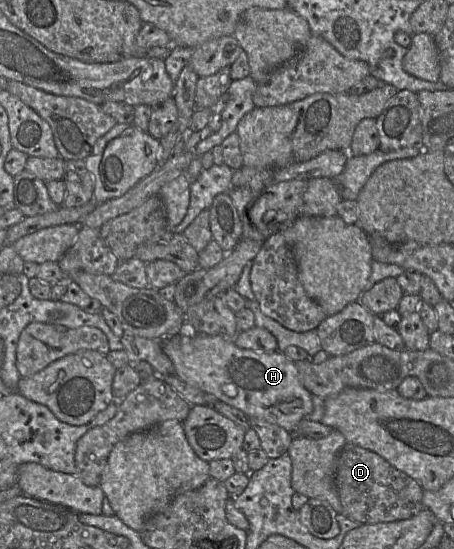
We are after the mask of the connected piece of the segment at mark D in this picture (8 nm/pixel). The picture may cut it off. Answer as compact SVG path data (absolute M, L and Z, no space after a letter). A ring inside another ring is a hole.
M346 443L336 464L334 482L343 515L361 524L407 520L423 510L421 485L373 451Z

